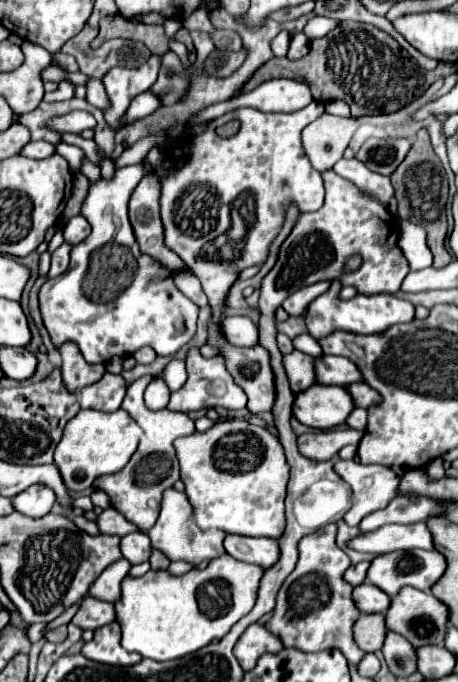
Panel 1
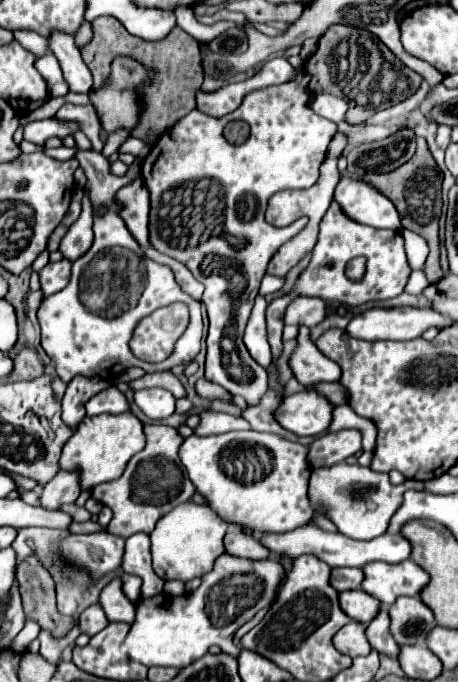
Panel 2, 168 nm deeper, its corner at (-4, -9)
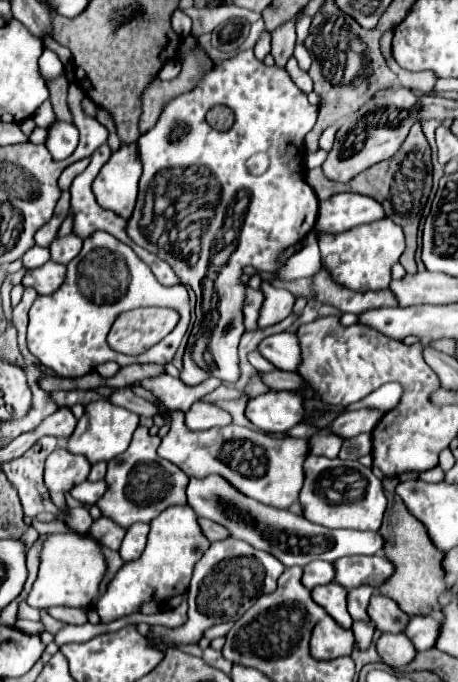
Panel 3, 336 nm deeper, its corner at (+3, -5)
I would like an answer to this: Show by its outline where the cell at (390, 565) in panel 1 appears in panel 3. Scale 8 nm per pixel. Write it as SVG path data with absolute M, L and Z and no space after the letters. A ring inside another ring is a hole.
M383 555L343 557L337 559L333 567L335 567L335 581L345 589L359 585L371 585L377 589L393 573L393 565L389 565L389 561Z

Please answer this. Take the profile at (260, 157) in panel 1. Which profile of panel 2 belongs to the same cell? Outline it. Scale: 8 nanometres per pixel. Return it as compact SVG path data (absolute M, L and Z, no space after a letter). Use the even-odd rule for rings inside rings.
M300 69L300 75L282 87L266 87L250 93L242 105L220 119L208 117L200 111L192 111L182 117L172 129L168 129L142 165L142 179L150 191L152 211L150 211L150 239L152 247L168 257L182 261L194 277L204 283L202 303L208 309L208 353L206 353L206 379L220 383L232 395L240 395L248 405L258 405L268 391L268 373L260 367L242 343L242 327L246 327L248 315L252 311L254 299L258 295L260 281L274 253L296 237L308 223L308 217L300 217L288 227L274 227L264 219L268 201L274 193L284 189L308 189L318 181L318 169L324 161L326 147L336 133L336 123L316 115L308 107L308 75ZM230 121L246 121L250 125L250 137L242 145L230 145L222 137L222 129ZM212 257L224 257L228 261L208 261ZM228 267L240 267L244 275L244 287L238 291L228 279Z

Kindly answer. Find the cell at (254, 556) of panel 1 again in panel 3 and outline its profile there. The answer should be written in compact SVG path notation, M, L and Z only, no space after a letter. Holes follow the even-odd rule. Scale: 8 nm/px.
M197 519L199 521L199 527L203 531L203 535L209 539L209 541L217 541L217 539L225 539L229 533L225 531L225 527L209 521L209 519Z

